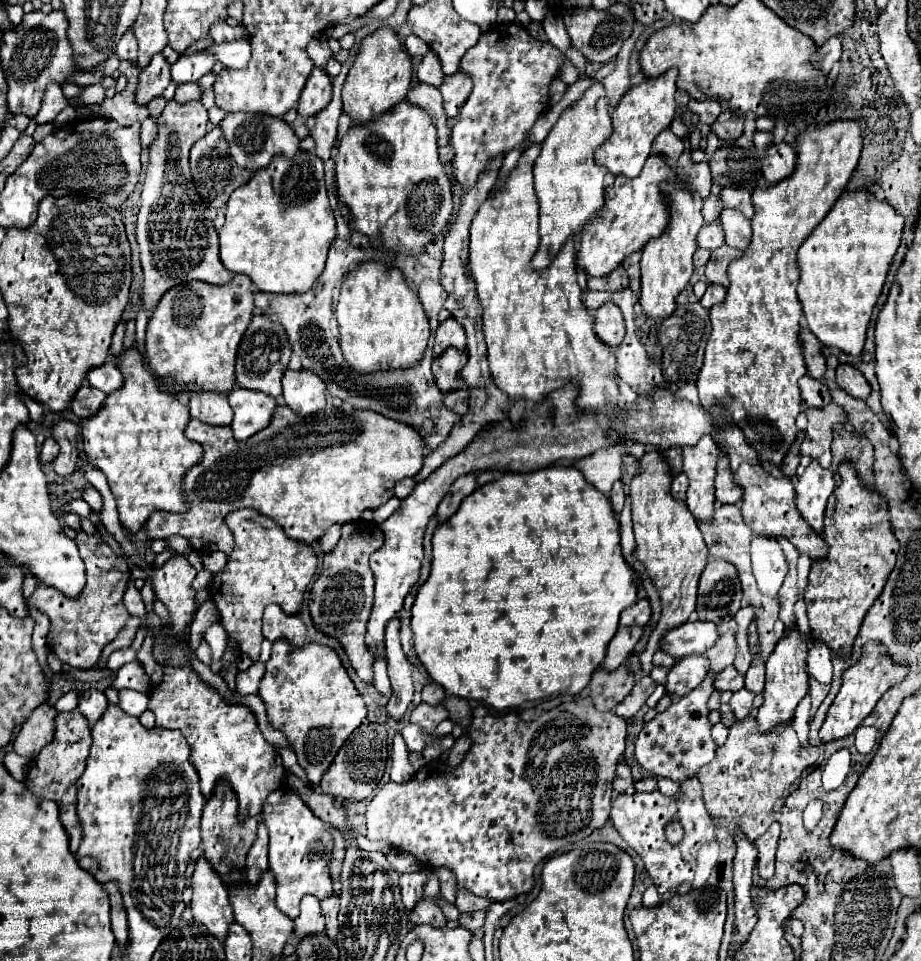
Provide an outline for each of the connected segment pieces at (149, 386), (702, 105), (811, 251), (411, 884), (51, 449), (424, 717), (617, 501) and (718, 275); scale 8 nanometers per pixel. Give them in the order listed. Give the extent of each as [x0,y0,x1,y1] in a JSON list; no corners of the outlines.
[[82,347,202,533],[688,99,722,127],[796,191,904,355],[400,871,428,911],[40,437,60,463],[410,703,448,733],[610,481,626,515],[706,245,742,287]]

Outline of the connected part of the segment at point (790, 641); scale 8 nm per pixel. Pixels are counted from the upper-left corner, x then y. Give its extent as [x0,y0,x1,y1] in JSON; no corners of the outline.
[756,631,808,733]

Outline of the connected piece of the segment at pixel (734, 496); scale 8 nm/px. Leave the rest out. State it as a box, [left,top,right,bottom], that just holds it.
[716,455,740,505]

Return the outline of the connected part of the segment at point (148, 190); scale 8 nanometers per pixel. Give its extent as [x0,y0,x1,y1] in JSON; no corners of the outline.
[136,101,232,311]

